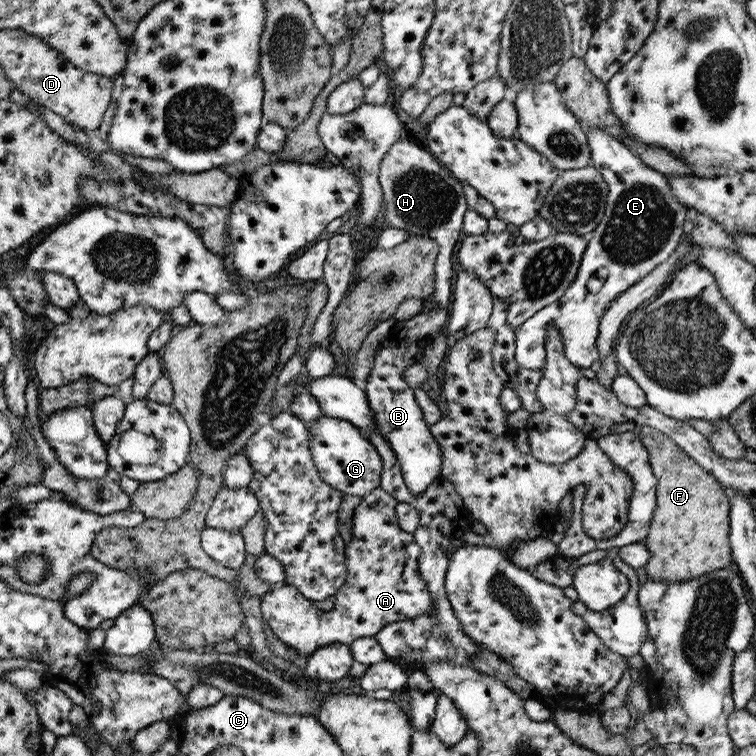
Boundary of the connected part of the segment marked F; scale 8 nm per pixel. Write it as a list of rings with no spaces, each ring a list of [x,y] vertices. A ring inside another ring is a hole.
[[[643,425],[636,429],[639,440],[648,452],[649,464],[656,478],[656,506],[649,522],[643,545],[649,552],[643,578],[661,579],[667,583],[698,577],[712,570],[727,568],[732,562],[728,541],[729,497],[723,486],[701,468],[688,454],[685,454],[667,435],[653,427]]]

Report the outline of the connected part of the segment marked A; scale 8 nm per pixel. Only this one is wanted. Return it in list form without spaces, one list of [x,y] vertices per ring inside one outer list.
[[[377,487],[366,494],[353,508],[351,531],[349,532],[351,538],[343,549],[347,574],[343,585],[334,594],[335,602],[329,611],[313,607],[311,601],[301,595],[295,587],[284,583],[273,585],[269,591],[260,596],[262,620],[271,628],[273,635],[279,641],[283,641],[287,647],[295,649],[297,655],[307,658],[311,655],[311,651],[329,642],[348,645],[356,638],[373,637],[383,626],[391,624],[391,622],[401,622],[401,620],[412,622],[423,615],[431,616],[433,614],[431,595],[417,570],[421,552],[419,546],[413,541],[412,533],[407,533],[399,528],[395,516],[397,504],[397,500],[391,497],[387,491]]]

